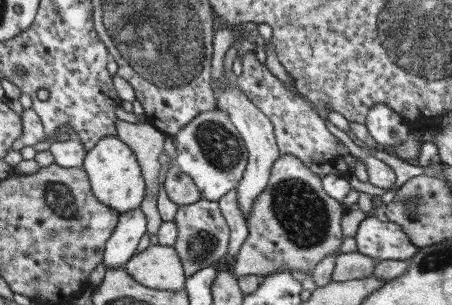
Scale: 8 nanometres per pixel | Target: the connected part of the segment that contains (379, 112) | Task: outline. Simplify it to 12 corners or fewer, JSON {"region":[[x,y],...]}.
{"region":[[385,104],[373,105],[364,125],[379,147],[403,143],[404,117]]}

